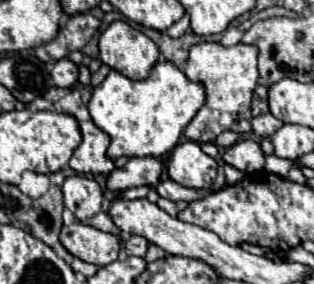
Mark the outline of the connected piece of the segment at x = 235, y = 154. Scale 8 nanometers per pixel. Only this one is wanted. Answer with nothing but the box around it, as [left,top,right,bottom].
[223,139,265,173]

